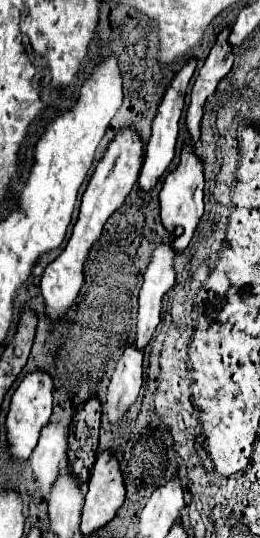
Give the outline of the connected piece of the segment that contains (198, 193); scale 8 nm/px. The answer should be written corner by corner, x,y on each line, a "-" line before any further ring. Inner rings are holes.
187,138
183,142
183,150
181,150
181,160
179,160
179,166
175,170
171,170
161,186
161,192
159,192
159,200
161,200
161,220
163,220
163,226
167,230
173,230
173,228
183,228
181,236
175,240
175,250
183,250
187,248
187,244
191,242
191,236
197,228
197,222
203,214
203,182
205,182
205,176
203,176
203,160
199,154
195,154
193,150
193,144
191,140

